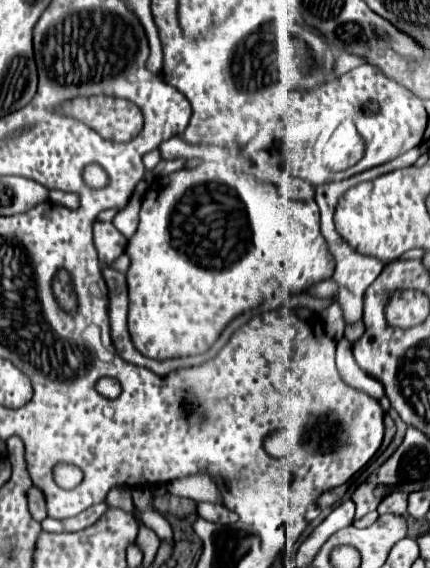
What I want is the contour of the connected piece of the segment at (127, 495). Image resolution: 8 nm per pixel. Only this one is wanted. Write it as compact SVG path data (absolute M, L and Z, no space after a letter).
M114 487L108 492L105 502L111 508L120 508L129 513L135 511L130 488Z

